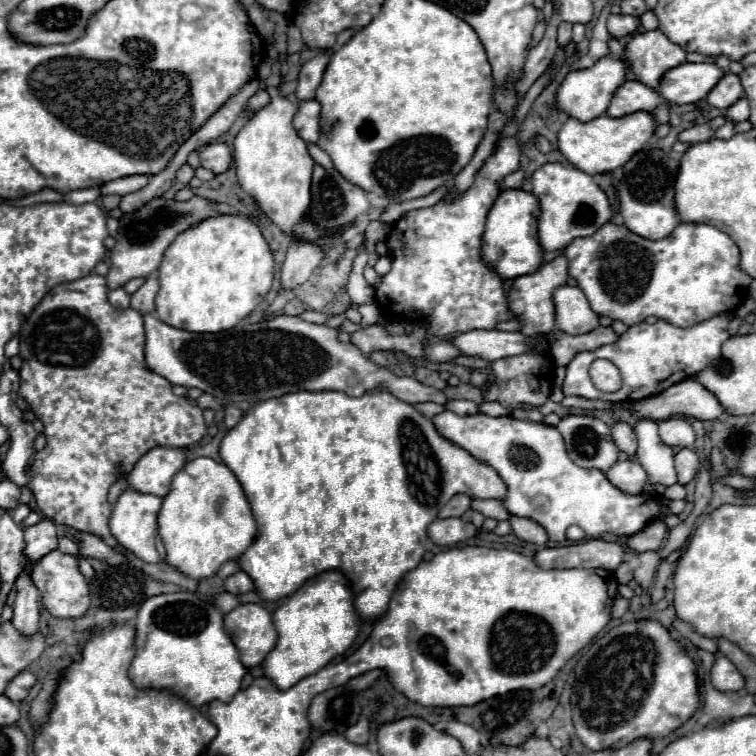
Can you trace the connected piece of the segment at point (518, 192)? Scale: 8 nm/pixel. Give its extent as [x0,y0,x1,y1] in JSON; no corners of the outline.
[482,189,542,279]

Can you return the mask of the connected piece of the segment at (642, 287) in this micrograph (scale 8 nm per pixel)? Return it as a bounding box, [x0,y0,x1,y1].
[564,223,752,327]

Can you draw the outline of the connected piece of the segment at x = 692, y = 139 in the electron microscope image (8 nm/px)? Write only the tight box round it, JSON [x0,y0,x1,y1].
[678,117,724,143]

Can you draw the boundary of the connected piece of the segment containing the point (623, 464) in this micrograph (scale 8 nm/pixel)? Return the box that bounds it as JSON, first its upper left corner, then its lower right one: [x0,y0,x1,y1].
[606,461,646,495]

